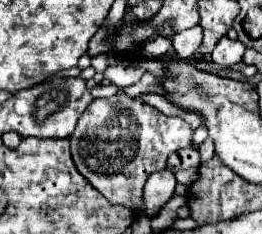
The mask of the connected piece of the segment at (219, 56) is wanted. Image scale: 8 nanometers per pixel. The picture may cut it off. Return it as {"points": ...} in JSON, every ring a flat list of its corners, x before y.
{"points":[[222,37,212,53,212,59,214,59,214,63,218,63,222,67,232,67,242,61,244,51,246,51,246,47,240,41,230,41,228,37]]}

